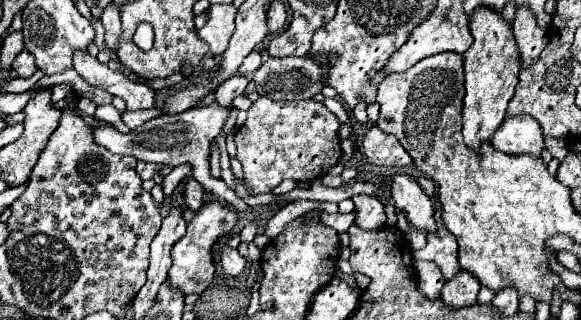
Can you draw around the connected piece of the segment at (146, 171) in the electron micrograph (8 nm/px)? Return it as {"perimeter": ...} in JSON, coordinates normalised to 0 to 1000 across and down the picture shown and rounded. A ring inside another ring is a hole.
{"perimeter":[[[236,503],[236,547],[239,547],[246,566],[250,566],[250,559],[260,559],[274,528],[277,528],[277,522],[267,516],[267,509],[243,509],[243,503]]]}

